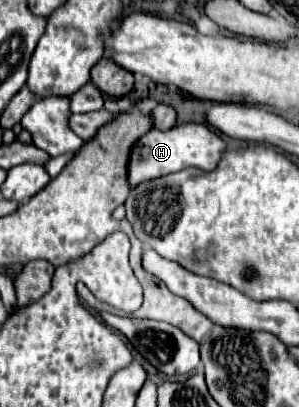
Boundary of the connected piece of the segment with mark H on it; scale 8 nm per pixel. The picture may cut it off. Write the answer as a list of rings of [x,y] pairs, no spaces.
[[[189,122],[189,124],[169,128],[165,132],[153,128],[147,134],[143,134],[131,146],[131,154],[129,154],[129,162],[127,162],[129,186],[135,188],[135,186],[139,186],[143,182],[149,182],[149,180],[179,172],[179,170],[189,168],[189,166],[215,168],[223,150],[225,150],[225,142],[207,124]]]

